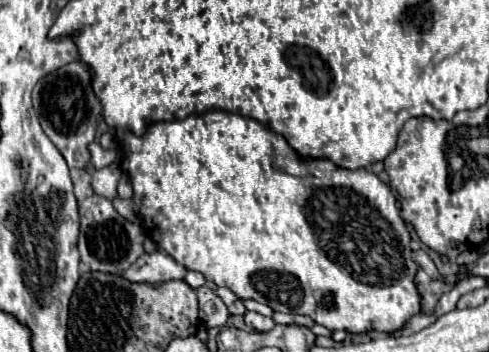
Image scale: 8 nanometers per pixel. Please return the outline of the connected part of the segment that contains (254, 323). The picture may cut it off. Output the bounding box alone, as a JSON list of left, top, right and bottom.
[243,311,275,331]

